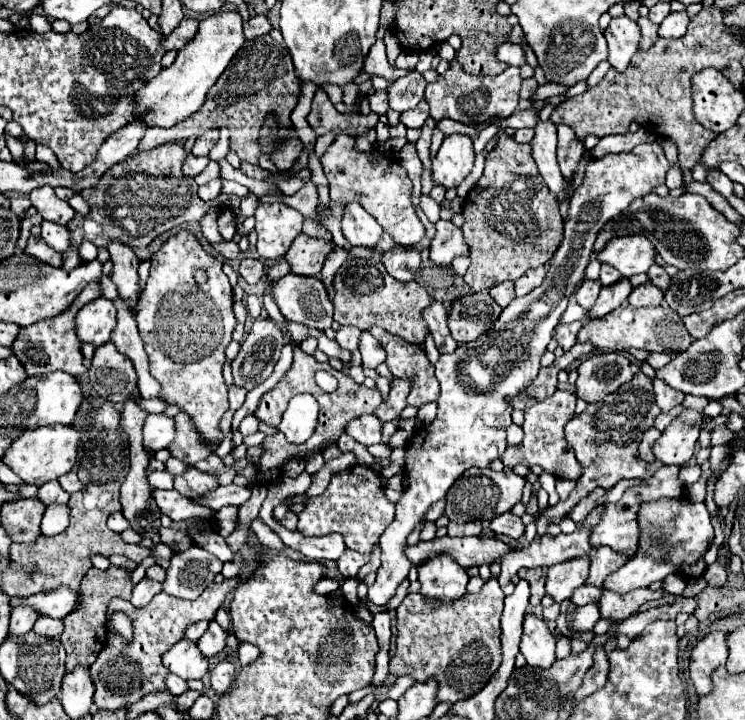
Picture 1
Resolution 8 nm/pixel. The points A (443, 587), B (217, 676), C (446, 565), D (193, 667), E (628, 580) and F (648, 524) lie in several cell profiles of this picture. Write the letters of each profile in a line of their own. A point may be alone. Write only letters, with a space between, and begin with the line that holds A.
A C
B
D
E F

